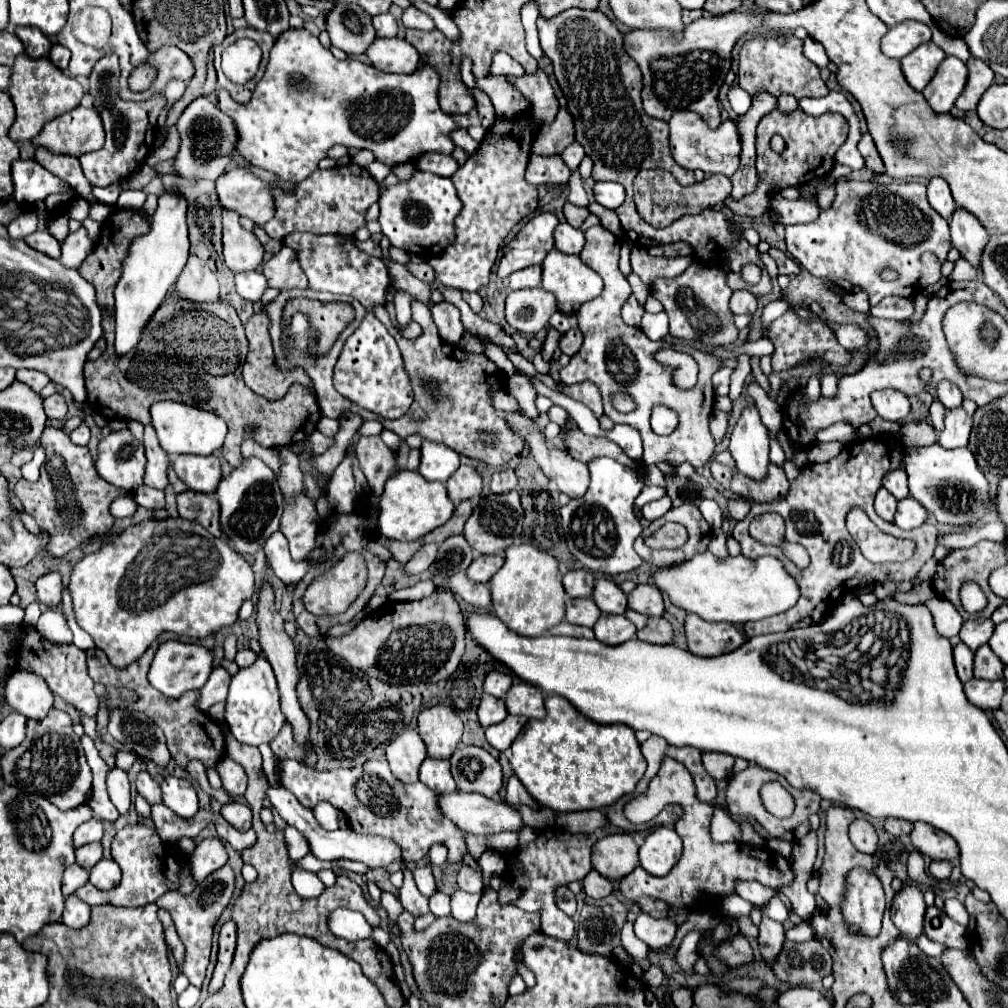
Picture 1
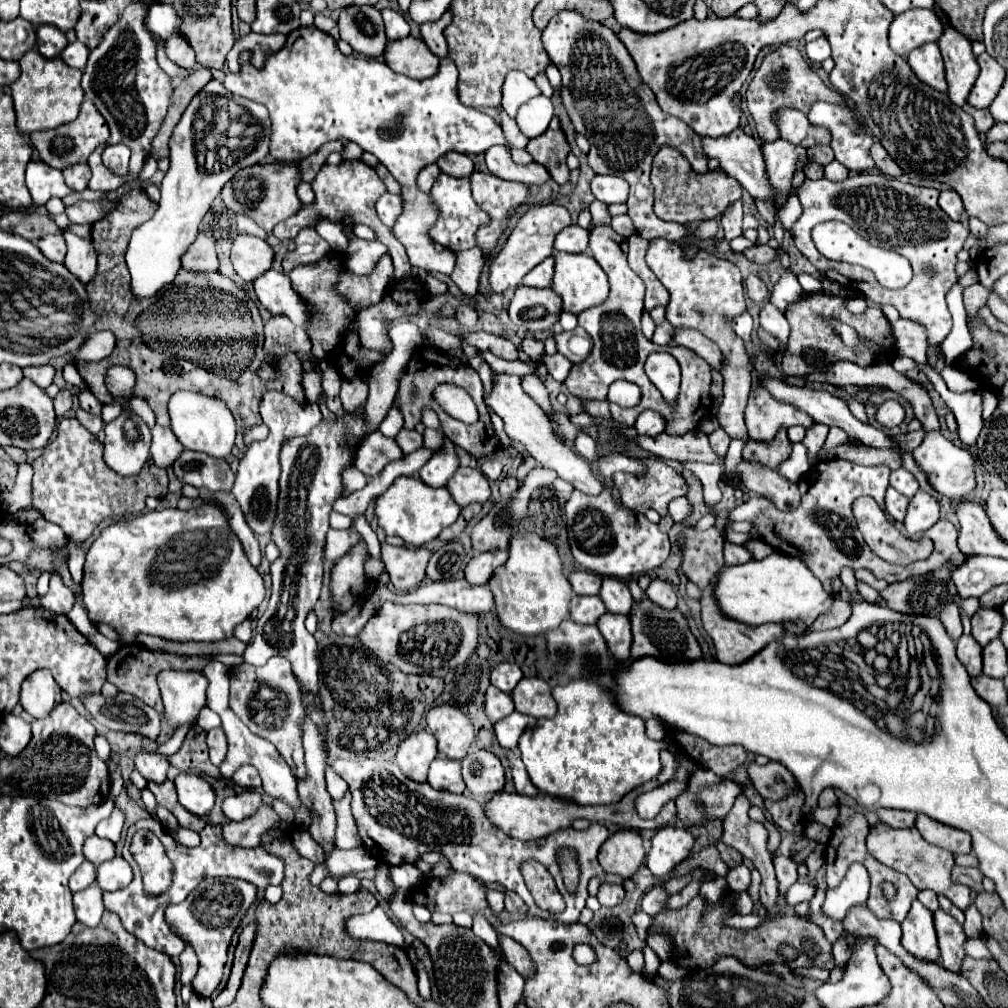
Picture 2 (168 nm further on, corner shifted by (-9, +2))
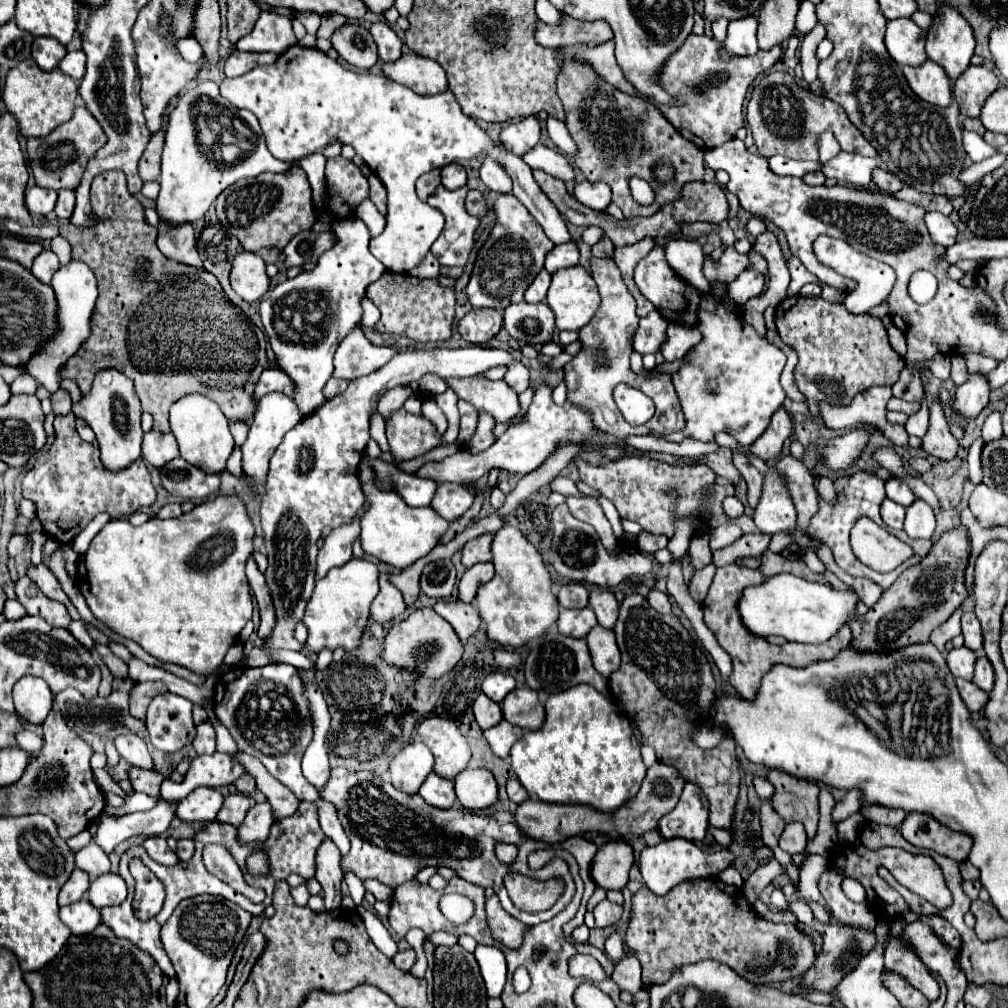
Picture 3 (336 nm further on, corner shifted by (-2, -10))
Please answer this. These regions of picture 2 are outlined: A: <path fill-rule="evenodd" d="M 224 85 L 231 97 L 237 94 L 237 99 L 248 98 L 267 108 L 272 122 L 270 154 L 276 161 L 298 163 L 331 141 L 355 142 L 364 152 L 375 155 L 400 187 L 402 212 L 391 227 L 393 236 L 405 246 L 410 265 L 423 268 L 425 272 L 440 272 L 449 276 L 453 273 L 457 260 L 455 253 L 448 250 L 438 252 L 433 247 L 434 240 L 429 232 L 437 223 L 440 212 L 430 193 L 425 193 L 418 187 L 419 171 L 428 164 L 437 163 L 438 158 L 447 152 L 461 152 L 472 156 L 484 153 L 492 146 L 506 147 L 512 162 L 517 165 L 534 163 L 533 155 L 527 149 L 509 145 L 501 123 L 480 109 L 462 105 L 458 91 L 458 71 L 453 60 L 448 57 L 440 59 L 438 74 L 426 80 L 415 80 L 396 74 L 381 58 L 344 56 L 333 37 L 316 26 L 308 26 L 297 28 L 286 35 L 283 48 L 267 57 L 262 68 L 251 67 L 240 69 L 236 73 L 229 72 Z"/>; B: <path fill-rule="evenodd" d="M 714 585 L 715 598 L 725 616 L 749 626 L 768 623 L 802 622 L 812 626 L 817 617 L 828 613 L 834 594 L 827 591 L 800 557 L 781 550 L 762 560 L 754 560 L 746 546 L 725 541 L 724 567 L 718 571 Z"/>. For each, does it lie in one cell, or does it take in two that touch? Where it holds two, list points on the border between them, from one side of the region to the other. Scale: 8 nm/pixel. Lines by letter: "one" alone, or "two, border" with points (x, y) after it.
A: one
B: two, border (753, 559), (738, 564), (724, 567)

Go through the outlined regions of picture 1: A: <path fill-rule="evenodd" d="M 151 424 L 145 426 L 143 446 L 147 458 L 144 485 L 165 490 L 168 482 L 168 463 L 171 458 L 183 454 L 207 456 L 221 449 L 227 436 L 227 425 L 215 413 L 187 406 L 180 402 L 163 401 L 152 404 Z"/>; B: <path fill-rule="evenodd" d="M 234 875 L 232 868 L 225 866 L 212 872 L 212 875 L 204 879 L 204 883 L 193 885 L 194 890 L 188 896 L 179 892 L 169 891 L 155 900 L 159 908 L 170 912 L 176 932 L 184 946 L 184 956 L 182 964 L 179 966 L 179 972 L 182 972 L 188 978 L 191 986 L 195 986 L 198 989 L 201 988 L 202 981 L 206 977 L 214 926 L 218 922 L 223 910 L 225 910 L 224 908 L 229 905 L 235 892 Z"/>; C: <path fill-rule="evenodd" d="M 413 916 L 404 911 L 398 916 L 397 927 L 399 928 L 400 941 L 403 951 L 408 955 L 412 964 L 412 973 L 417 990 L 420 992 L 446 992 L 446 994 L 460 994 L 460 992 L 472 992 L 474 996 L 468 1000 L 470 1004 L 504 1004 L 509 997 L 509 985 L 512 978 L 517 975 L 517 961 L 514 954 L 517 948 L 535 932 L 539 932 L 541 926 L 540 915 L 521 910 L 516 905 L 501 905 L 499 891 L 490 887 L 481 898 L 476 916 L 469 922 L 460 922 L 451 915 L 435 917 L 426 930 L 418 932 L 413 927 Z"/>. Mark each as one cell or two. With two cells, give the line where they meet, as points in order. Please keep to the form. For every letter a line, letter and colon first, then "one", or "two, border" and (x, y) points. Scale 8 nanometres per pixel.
A: two, border (151, 423), (159, 445), (170, 458)
B: one
C: one

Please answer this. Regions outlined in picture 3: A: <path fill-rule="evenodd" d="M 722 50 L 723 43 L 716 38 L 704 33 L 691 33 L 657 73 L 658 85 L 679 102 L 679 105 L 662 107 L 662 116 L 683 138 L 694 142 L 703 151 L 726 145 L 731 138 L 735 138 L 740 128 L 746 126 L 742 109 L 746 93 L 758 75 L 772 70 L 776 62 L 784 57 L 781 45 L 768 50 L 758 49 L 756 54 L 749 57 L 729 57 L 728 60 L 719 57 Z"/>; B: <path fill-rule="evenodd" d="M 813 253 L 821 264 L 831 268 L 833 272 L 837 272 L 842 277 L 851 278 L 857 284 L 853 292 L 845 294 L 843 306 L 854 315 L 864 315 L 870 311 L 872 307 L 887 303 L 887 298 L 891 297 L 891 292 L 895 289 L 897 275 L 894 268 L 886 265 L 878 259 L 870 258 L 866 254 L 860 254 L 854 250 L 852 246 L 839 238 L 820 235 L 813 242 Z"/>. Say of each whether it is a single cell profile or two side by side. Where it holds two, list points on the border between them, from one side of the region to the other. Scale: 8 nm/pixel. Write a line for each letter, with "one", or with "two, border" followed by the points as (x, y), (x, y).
A: one
B: one

